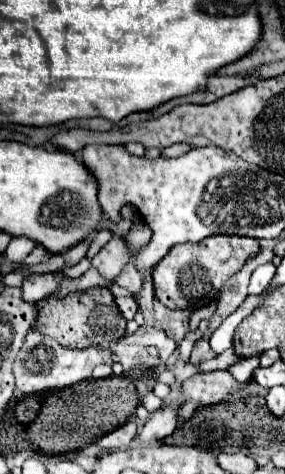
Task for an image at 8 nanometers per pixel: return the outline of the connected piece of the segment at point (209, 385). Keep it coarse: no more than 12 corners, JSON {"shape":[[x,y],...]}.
{"shape":[[227,369],[181,385],[179,423],[199,407],[223,403],[239,381]]}

